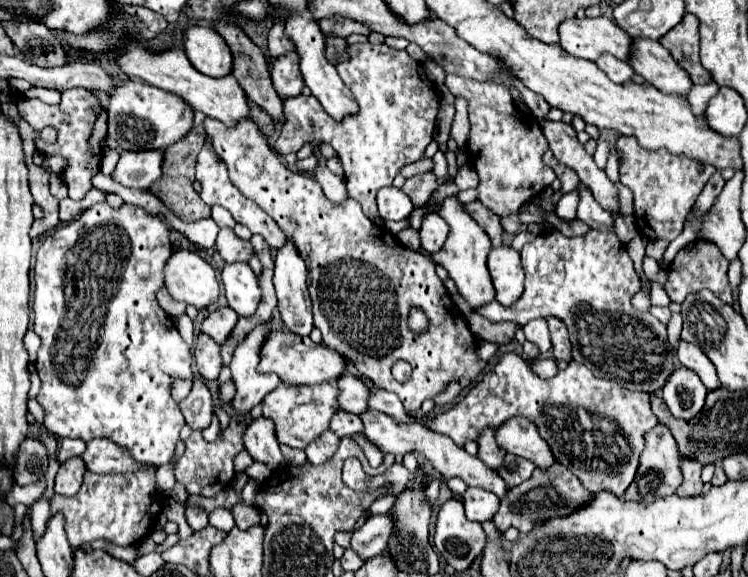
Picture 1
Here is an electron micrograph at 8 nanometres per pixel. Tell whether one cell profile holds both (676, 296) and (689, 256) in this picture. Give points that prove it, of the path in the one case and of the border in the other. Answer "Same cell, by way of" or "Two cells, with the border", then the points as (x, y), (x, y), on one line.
Same cell, by way of (677, 295), (686, 276)

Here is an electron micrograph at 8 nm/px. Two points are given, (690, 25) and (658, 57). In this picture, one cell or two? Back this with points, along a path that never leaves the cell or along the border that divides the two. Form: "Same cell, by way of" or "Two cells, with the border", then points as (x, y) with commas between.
Two cells, with the border (659, 41), (670, 52), (670, 55), (673, 55), (673, 58), (689, 72), (690, 79), (694, 85)

